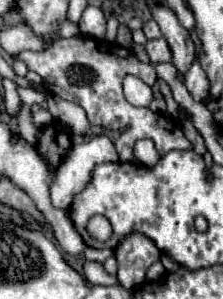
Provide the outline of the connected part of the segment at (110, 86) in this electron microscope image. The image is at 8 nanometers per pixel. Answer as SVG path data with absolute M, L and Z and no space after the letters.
M76 35L70 39L58 39L48 51L42 53L22 51L16 59L24 61L30 71L36 71L44 79L44 85L52 95L60 95L62 99L80 105L92 125L114 131L130 129L138 139L152 139L161 156L172 149L192 149L190 141L180 129L180 123L178 127L174 127L166 117L162 117L160 121L160 117L150 109L134 107L124 99L122 81L126 75L136 75L146 81L146 85L154 85L154 81L158 79L154 65L138 61L130 49L108 41L96 41L94 37Z

